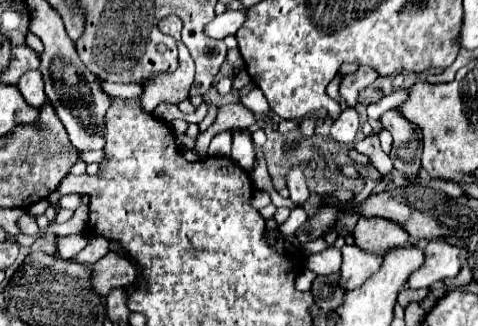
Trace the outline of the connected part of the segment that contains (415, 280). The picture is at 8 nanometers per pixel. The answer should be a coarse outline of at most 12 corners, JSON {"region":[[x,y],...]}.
{"region":[[442,240],[424,246],[424,266],[408,288],[428,288],[460,272],[460,248]]}

